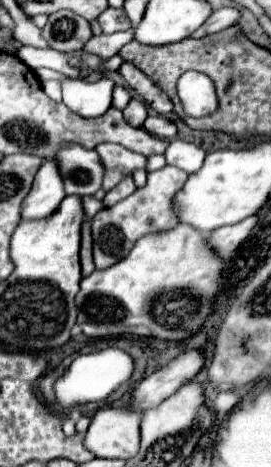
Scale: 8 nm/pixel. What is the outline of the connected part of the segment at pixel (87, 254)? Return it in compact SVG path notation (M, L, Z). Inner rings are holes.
M84 221L81 226L80 260L83 266L83 276L89 276L95 270L93 264L93 238L91 233L91 221Z

